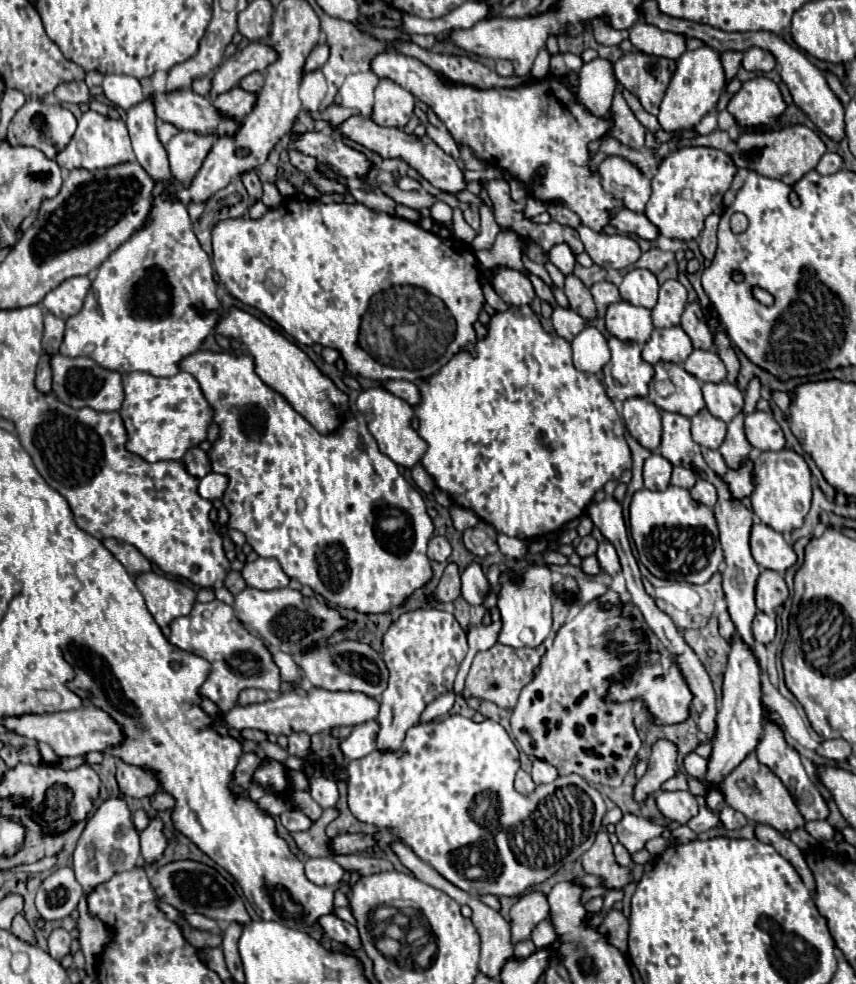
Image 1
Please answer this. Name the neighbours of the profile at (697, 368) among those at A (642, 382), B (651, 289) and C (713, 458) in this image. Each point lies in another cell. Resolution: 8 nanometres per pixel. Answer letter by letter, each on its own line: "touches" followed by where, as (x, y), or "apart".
A: apart
B: apart
C: apart

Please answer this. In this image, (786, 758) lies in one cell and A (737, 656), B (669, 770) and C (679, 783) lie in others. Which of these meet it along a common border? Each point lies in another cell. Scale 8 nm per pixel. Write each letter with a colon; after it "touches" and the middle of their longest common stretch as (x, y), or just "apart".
A: touches (761, 734)
B: apart
C: apart

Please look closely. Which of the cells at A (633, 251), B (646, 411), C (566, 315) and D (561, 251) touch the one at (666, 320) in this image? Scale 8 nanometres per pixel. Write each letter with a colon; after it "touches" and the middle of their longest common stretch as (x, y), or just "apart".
A: apart
B: apart
C: apart
D: apart

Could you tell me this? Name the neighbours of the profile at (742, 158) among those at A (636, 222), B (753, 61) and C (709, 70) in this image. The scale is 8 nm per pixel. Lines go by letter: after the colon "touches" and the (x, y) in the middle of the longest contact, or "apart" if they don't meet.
A: apart
B: apart
C: apart

